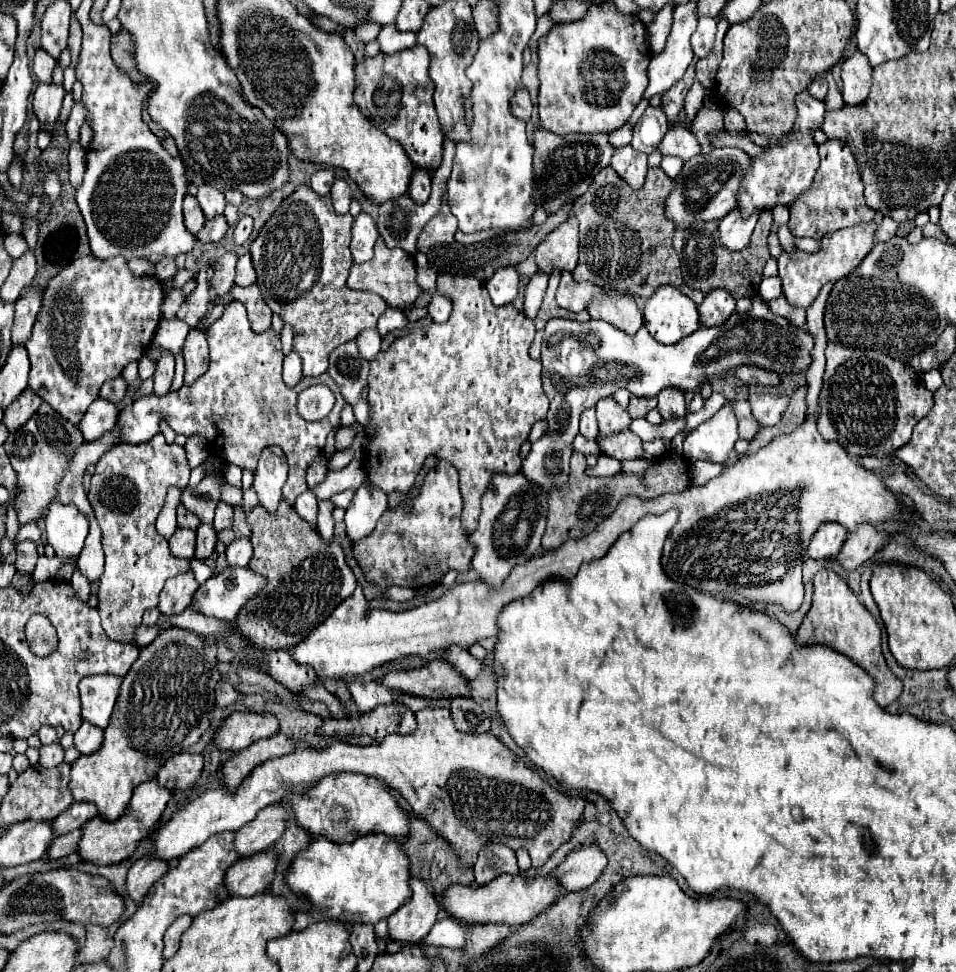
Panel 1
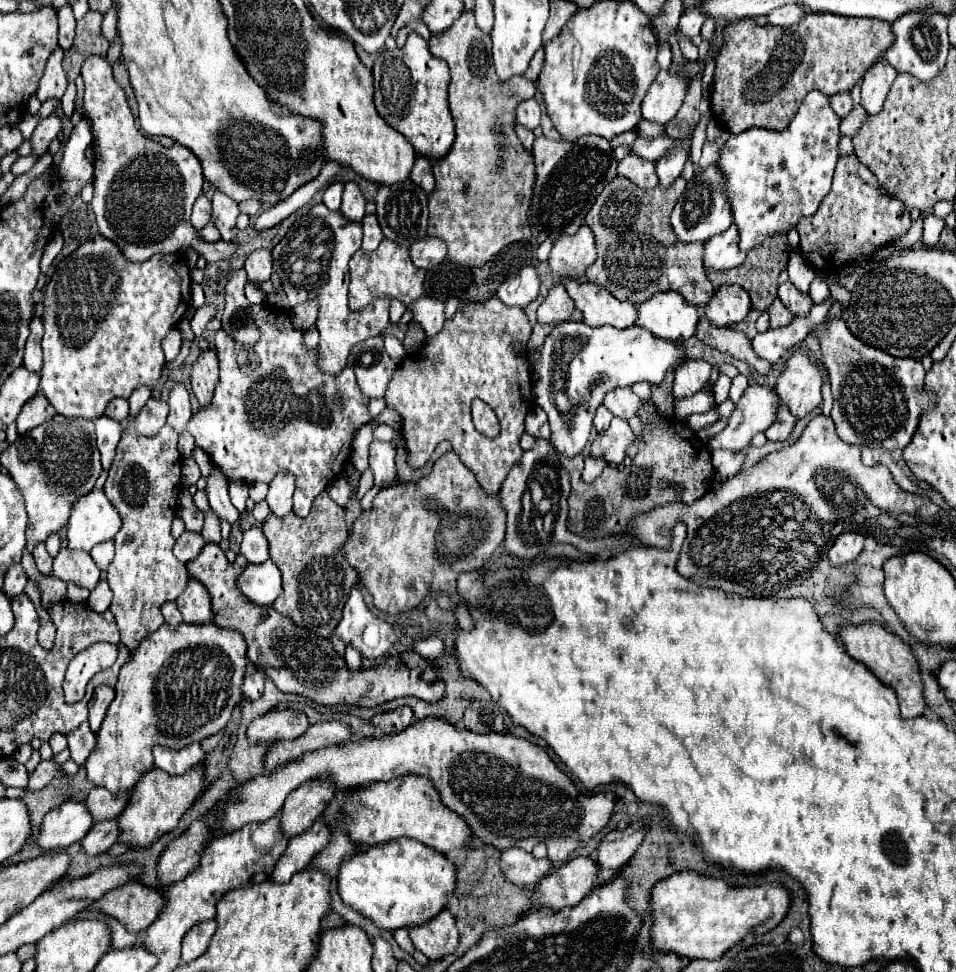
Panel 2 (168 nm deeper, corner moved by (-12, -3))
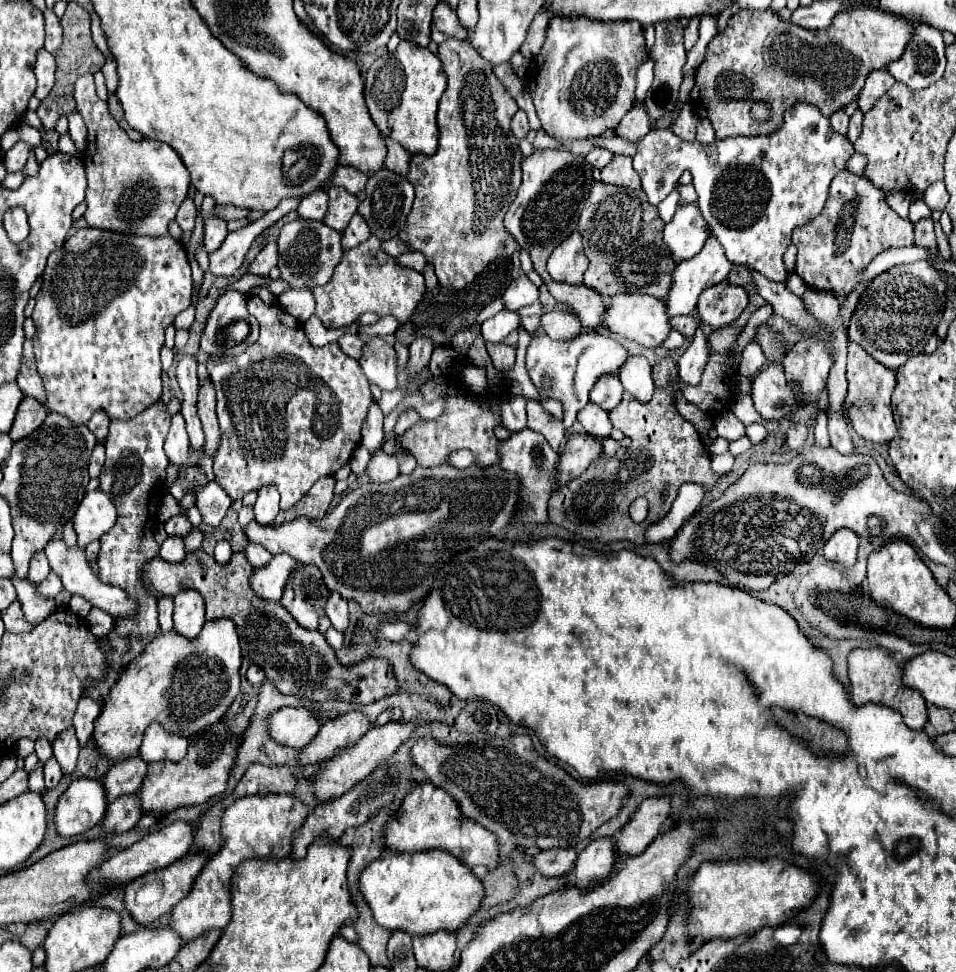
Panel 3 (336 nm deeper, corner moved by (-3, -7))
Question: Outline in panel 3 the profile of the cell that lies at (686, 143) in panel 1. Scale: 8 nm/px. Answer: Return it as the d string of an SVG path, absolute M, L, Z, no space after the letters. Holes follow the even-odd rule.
M595 148L595 150L591 150L591 152L585 156L585 160L587 160L591 166L597 166L597 168L607 166L607 164L611 162L611 158L615 158L615 154L609 152L609 150L605 150L605 148Z

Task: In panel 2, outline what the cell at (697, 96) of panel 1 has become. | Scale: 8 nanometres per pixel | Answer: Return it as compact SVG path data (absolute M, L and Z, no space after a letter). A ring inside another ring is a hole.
M706 116L700 120L700 124L694 128L694 134L692 134L692 154L690 154L690 162L694 166L698 166L698 160L700 160L700 152L702 152L702 144L706 140L706 126L708 122L712 120L712 116Z

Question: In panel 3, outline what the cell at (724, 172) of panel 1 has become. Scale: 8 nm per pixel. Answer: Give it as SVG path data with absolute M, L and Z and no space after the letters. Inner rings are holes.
M697 202L677 206L671 222L665 224L663 240L671 250L675 262L693 258L709 238L709 228L705 226Z

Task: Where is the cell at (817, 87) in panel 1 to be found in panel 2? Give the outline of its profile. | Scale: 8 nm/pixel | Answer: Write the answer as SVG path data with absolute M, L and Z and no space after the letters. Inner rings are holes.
M836 94L836 96L830 98L830 104L832 104L834 112L840 118L844 118L844 116L848 116L852 112L852 98L850 98L850 94Z

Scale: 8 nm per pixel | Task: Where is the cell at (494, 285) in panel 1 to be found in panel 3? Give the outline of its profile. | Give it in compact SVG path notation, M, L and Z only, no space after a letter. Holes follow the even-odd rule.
M521 276L521 278L513 280L501 296L503 306L505 306L503 310L507 310L507 312L517 312L523 306L533 304L537 298L539 298L539 290L527 276Z

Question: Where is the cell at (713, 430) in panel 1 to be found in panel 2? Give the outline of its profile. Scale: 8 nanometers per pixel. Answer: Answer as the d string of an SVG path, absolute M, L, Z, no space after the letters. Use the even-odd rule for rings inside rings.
M750 384L738 402L736 412L730 416L730 424L708 440L712 450L740 450L750 444L756 432L764 432L774 420L780 408L780 398L770 386Z

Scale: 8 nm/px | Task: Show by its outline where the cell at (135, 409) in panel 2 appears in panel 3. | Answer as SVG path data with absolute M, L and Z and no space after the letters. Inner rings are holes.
M155 402L141 414L127 418L127 420L111 420L109 424L109 436L105 438L107 458L99 476L101 490L109 494L117 508L117 522L111 528L111 532L101 538L101 550L97 556L97 578L105 582L107 586L117 586L129 598L137 602L131 616L115 616L113 630L119 638L127 640L141 640L145 636L155 636L157 626L157 602L159 596L153 594L143 584L143 572L145 564L149 564L153 558L159 556L159 544L155 542L155 530L153 530L153 518L157 514L159 502L165 494L165 468L167 458L163 450L165 434L169 430L169 420L163 412L163 402Z

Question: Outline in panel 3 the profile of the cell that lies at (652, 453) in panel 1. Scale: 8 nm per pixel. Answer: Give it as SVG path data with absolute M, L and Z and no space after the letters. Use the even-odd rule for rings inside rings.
M591 402L579 412L577 420L581 422L581 426L585 428L587 434L595 434L595 436L609 436L613 426L609 422L609 414L597 406L593 406Z

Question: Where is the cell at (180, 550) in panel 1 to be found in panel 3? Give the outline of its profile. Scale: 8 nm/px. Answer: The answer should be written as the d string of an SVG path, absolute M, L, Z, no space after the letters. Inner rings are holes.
M171 536L161 544L161 558L167 562L181 562L185 558L185 544L183 538Z

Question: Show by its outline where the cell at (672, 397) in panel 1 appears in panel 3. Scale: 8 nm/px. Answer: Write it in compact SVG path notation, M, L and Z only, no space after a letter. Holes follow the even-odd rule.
M699 324L691 346L685 350L685 354L677 362L679 380L687 386L695 386L701 380L701 374L703 374L703 368L705 368L707 362L709 362L709 346L703 338L703 330L701 330L701 324Z

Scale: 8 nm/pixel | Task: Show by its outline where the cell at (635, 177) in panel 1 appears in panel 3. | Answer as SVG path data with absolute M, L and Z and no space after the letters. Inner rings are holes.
M615 156L613 162L601 170L601 180L615 186L641 188L641 178L635 172L629 156Z

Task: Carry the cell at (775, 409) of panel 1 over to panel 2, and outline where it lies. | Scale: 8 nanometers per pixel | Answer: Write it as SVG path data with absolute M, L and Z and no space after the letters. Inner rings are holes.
M798 350L786 360L786 368L778 376L776 392L796 418L804 418L822 404L824 380L826 376L820 366Z

